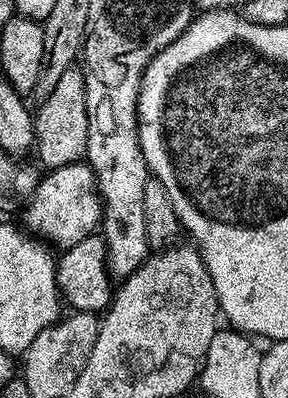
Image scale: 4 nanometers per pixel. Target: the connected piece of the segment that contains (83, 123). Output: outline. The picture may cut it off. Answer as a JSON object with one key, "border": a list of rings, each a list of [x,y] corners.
{"border":[[[73,66],[65,70],[57,86],[53,86],[53,94],[46,96],[40,104],[43,105],[39,112],[37,108],[34,113],[33,152],[34,155],[39,155],[38,163],[47,170],[80,163],[86,157],[89,142],[89,114],[85,106],[85,78],[82,67]]]}

